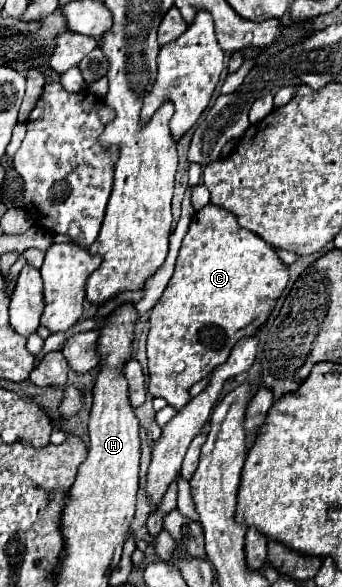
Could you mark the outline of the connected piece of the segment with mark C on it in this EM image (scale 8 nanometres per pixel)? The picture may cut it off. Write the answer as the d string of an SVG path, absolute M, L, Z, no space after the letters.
M207 204L195 212L191 226L183 238L175 272L151 310L149 334L147 334L147 358L149 358L149 392L161 396L173 408L183 408L189 402L189 386L207 378L207 374L223 364L237 340L255 334L263 326L275 306L275 300L283 292L289 276L285 264L277 258L275 250L257 234L239 226L237 216L221 206Z

